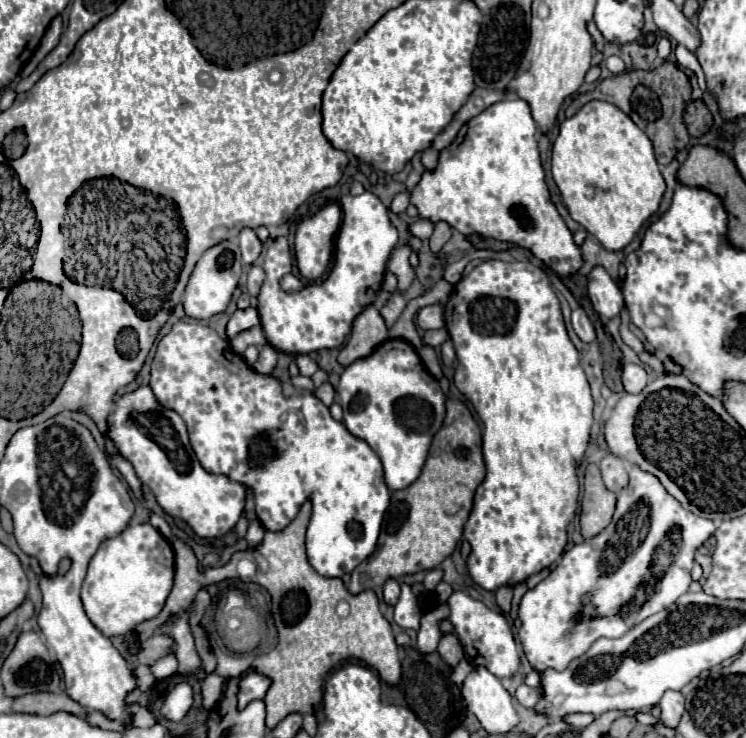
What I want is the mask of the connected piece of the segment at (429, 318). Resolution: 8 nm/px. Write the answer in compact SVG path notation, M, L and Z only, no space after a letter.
M440 305L422 307L416 317L418 327L422 329L442 329L444 327L444 309Z

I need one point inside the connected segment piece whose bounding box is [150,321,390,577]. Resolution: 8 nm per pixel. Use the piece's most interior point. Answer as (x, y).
(231, 411)

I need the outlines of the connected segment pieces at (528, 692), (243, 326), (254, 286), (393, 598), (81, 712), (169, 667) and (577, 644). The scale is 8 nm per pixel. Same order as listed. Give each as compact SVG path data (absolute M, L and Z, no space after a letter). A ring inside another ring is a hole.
M520 685L518 691L516 691L516 699L518 699L520 705L524 705L526 709L534 709L536 699L538 699L538 693L536 693L532 687L528 687L528 685Z
M248 307L248 309L236 309L234 315L232 315L230 321L228 321L228 327L226 327L228 339L232 339L232 337L238 335L240 331L246 331L246 329L258 325L258 323L260 323L260 319L258 319L258 311L256 311L254 307Z
M252 265L250 273L248 273L248 293L250 293L250 295L258 295L264 279L266 279L264 269L258 267L258 265Z
M388 581L384 585L384 599L386 599L386 603L388 605L396 605L398 595L400 595L400 585L396 581Z
M32 693L22 695L14 699L14 711L16 713L32 713L32 715L52 715L58 711L66 711L78 717L86 717L86 709L80 707L80 703L72 701L68 695L56 695L56 693Z
M170 647L170 653L166 653L164 657L160 657L154 665L150 665L150 671L156 679L166 679L170 675L174 675L178 671L178 661L176 661L176 653Z
M632 467L630 483L618 493L612 523L596 537L568 549L550 575L524 593L518 609L522 621L518 637L530 667L540 675L546 669L564 671L596 639L622 637L646 617L668 609L688 591L694 553L714 531L716 525L710 519L682 509L654 475ZM668 539L672 549L664 547L660 553L660 557L668 557L668 565L654 569L654 551ZM640 585L646 587L646 601L638 609L628 607L634 613L622 615L622 607L630 605Z

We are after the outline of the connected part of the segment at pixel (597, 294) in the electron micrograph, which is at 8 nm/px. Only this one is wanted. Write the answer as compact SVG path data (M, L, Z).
M596 267L588 277L588 295L602 319L614 319L618 317L620 309L624 307L622 291L614 283L614 279L602 269Z

